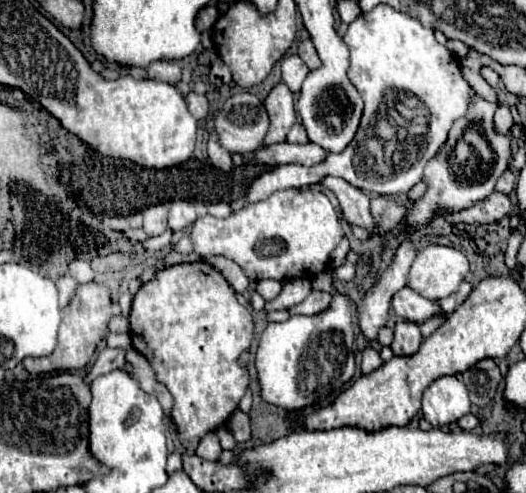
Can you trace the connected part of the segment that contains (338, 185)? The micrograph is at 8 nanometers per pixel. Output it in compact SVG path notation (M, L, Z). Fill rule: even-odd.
M326 177L322 185L336 193L342 213L344 213L344 221L348 225L364 227L372 237L378 235L378 225L370 213L370 199L366 197L366 193L352 187L344 179L336 179L336 177Z

